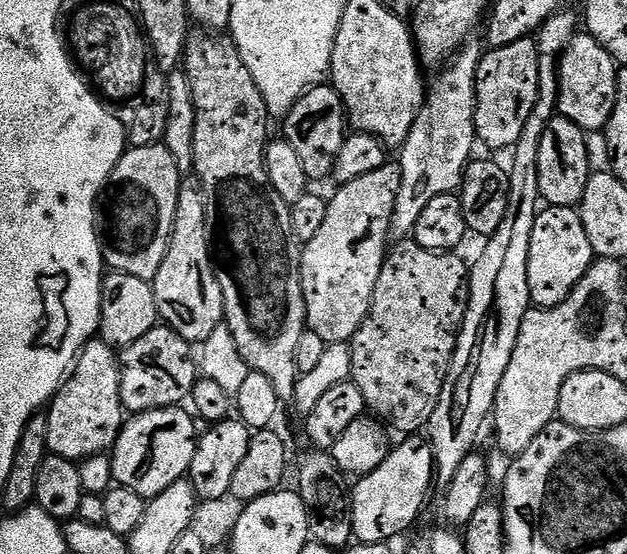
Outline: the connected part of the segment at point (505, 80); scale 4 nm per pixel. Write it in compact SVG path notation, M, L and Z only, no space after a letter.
M533 38L487 50L478 62L476 73L477 142L494 151L509 152L520 141L520 133L524 133L528 113L536 105L539 85L538 45Z

